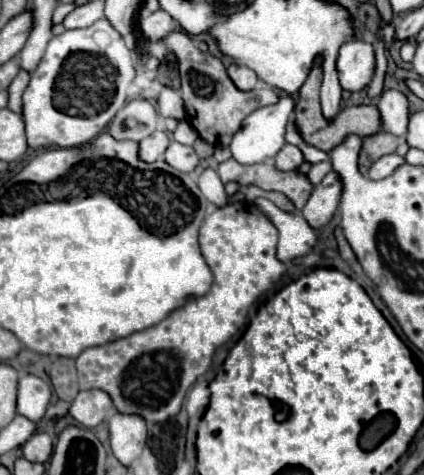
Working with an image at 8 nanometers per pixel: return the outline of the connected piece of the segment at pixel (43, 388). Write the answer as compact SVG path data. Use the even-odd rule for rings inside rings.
M23 374L19 378L17 392L17 412L29 420L41 420L51 398L49 384L33 374Z

